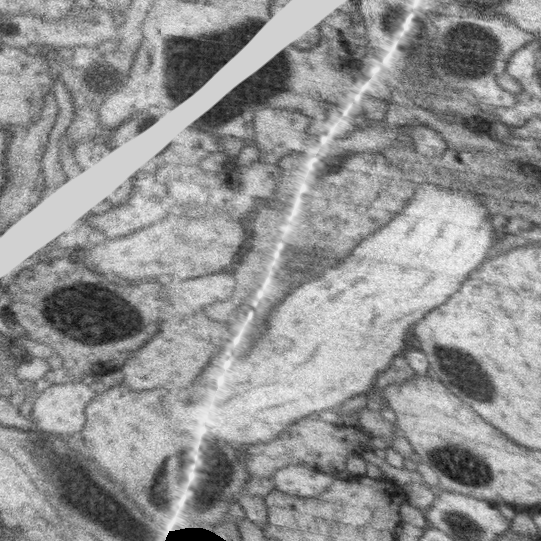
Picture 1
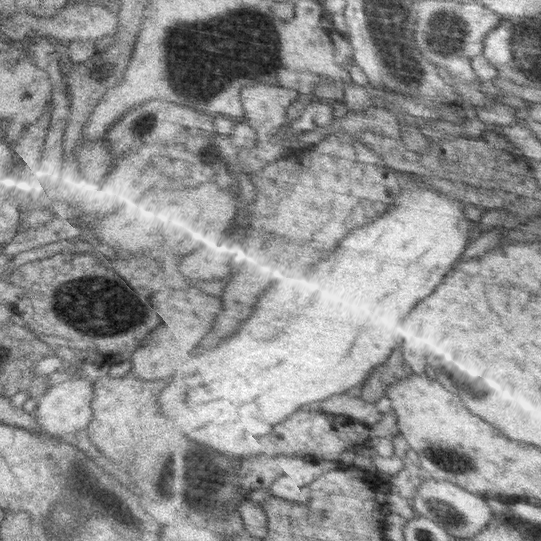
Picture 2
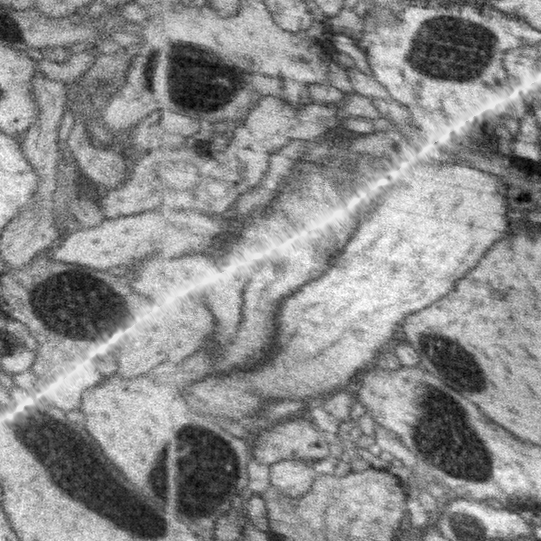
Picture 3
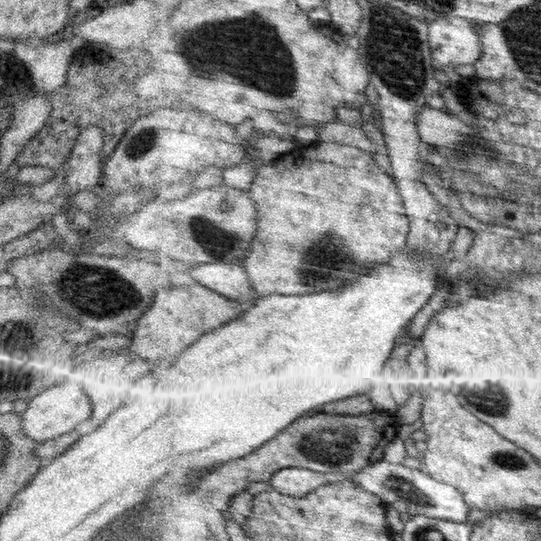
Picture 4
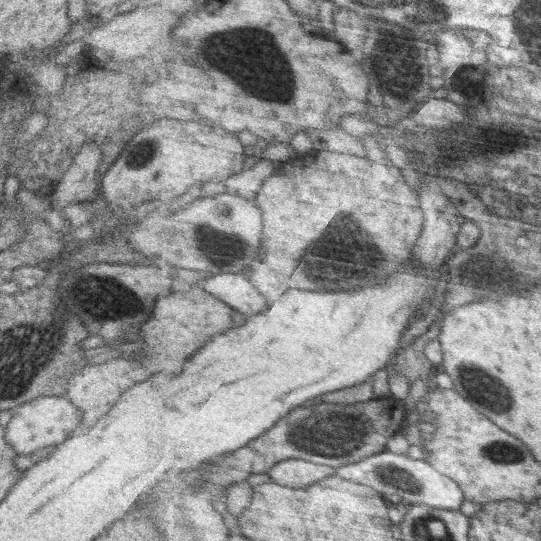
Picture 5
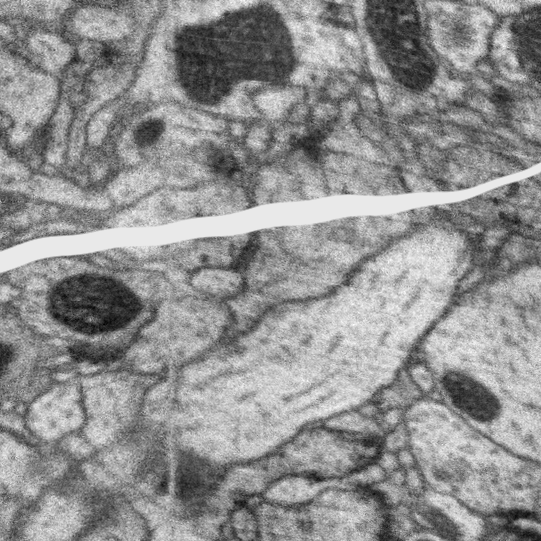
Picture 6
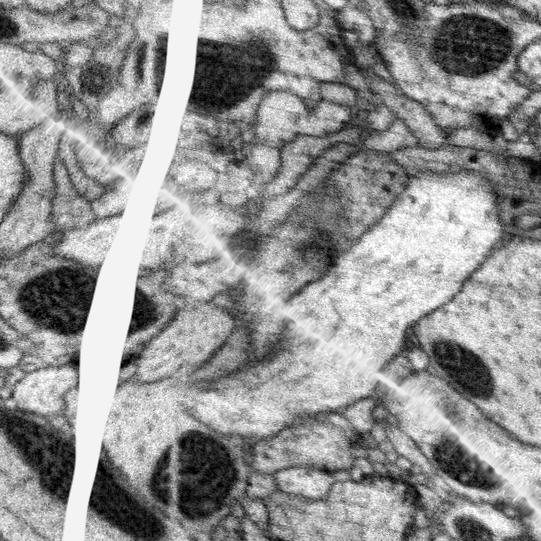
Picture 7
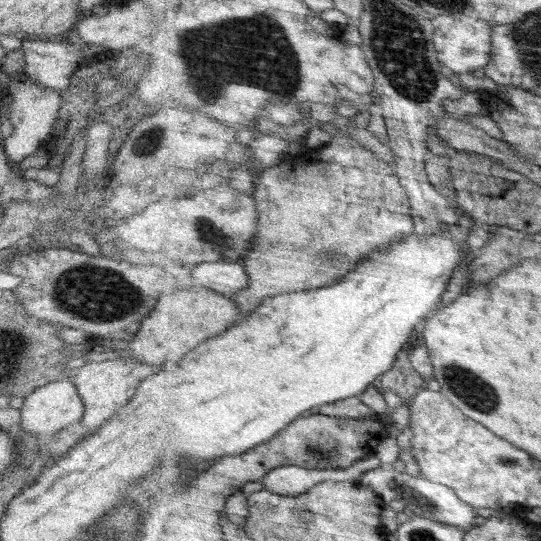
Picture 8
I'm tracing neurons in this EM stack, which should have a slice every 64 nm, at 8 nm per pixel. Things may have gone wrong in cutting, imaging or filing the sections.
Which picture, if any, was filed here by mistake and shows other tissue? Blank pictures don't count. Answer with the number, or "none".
none

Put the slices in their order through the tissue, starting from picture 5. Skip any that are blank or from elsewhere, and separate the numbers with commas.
5, 4, 8, 6, 2, 1, 7, 3

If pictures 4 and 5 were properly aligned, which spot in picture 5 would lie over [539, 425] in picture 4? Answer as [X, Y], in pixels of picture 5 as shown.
[539, 417]

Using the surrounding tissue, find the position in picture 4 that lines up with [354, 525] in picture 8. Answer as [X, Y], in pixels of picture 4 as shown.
[360, 526]

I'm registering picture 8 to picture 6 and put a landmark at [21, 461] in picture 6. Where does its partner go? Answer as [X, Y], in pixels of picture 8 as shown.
[19, 453]

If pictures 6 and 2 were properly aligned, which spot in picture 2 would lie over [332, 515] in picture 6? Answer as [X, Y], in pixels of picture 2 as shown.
[328, 499]

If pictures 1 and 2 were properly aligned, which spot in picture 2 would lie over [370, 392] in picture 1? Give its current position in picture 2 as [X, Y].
[361, 385]

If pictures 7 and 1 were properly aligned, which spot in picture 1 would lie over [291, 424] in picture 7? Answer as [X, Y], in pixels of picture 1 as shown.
[285, 423]

